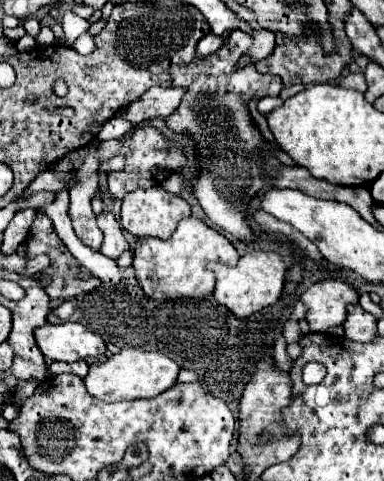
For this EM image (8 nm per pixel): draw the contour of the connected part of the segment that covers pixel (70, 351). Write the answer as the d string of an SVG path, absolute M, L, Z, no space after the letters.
M46 323L34 331L36 343L44 357L52 361L78 361L86 357L100 357L106 353L106 343L100 335L80 323Z

